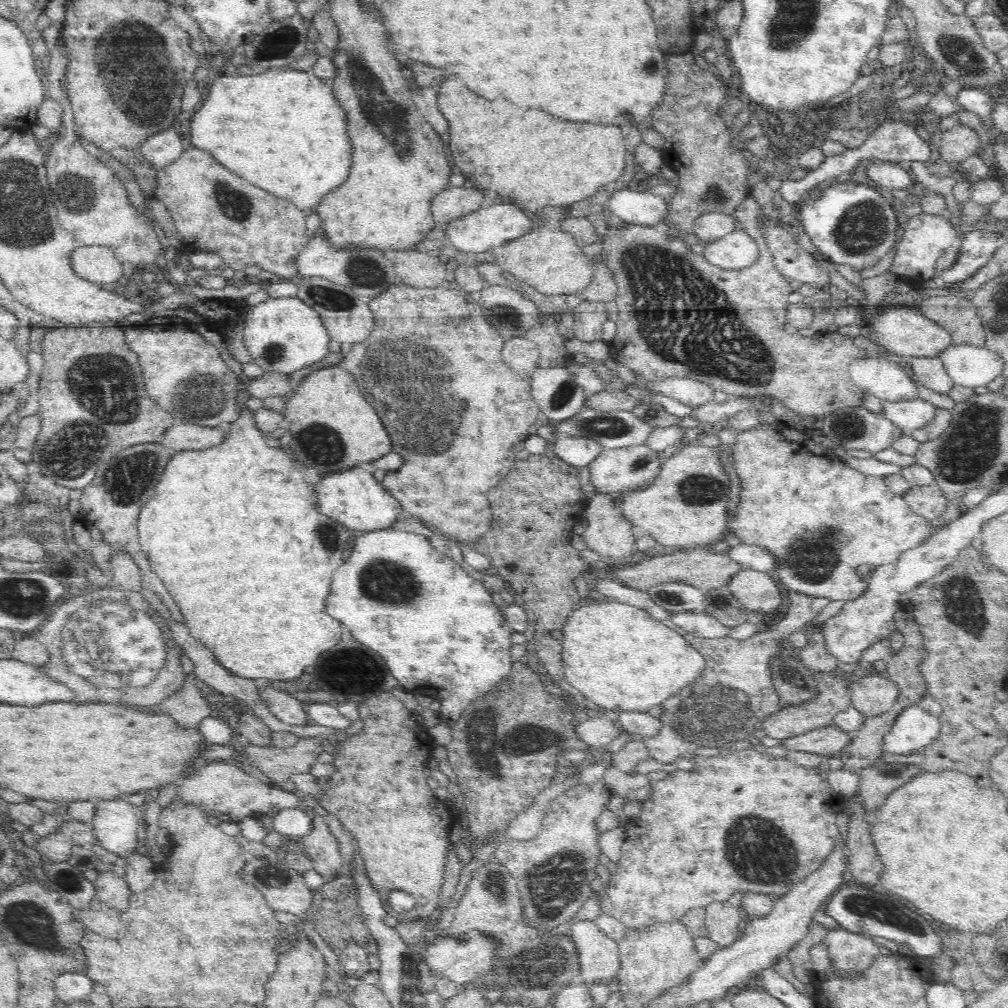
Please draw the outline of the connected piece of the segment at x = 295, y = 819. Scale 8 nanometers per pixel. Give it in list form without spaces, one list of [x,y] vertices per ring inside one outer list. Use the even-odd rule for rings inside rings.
[[[296,806],[274,814],[273,828],[286,838],[298,840],[310,832],[312,821],[312,814]]]

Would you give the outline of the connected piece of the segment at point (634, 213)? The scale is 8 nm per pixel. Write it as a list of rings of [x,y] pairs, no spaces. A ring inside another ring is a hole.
[[[634,186],[626,187],[621,190],[611,191],[605,202],[605,213],[617,221],[627,222],[628,224],[638,224],[642,226],[660,227],[664,216],[668,214],[666,198],[654,195],[650,190],[636,190]]]

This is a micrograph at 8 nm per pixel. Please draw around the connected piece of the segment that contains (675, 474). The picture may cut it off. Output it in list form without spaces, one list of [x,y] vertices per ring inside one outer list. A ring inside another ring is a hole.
[[[693,443],[663,459],[656,480],[648,486],[629,492],[618,511],[633,524],[639,534],[650,534],[656,543],[664,546],[684,549],[709,546],[720,541],[720,536],[729,526],[724,502],[728,500],[728,494],[714,496],[714,492],[730,492],[729,476],[718,458],[720,448],[721,446],[709,448]]]

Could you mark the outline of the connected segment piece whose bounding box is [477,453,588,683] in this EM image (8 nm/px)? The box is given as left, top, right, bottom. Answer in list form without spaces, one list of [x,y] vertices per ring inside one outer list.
[[[546,453],[528,456],[522,462],[518,460],[514,464],[514,470],[510,470],[508,476],[496,488],[492,488],[488,492],[494,520],[502,518],[502,520],[496,520],[498,528],[502,528],[500,532],[496,532],[502,536],[502,538],[496,538],[496,544],[498,544],[498,540],[502,540],[502,548],[498,552],[494,552],[491,549],[486,549],[485,543],[482,547],[477,548],[478,552],[486,554],[490,558],[492,566],[497,569],[497,576],[508,580],[508,584],[512,584],[509,589],[522,598],[526,604],[525,607],[536,612],[538,624],[530,647],[536,650],[536,657],[545,662],[547,677],[556,683],[562,682],[564,679],[561,657],[563,648],[561,641],[551,637],[550,630],[546,630],[544,626],[556,626],[558,624],[556,618],[560,618],[562,614],[566,614],[562,618],[568,618],[570,610],[576,608],[576,602],[580,600],[580,597],[576,591],[576,585],[574,585],[574,578],[582,576],[582,572],[588,568],[588,562],[584,562],[574,547],[570,546],[573,536],[572,528],[578,520],[581,520],[580,514],[587,503],[587,498],[582,497],[579,479],[577,476],[564,474]]]

